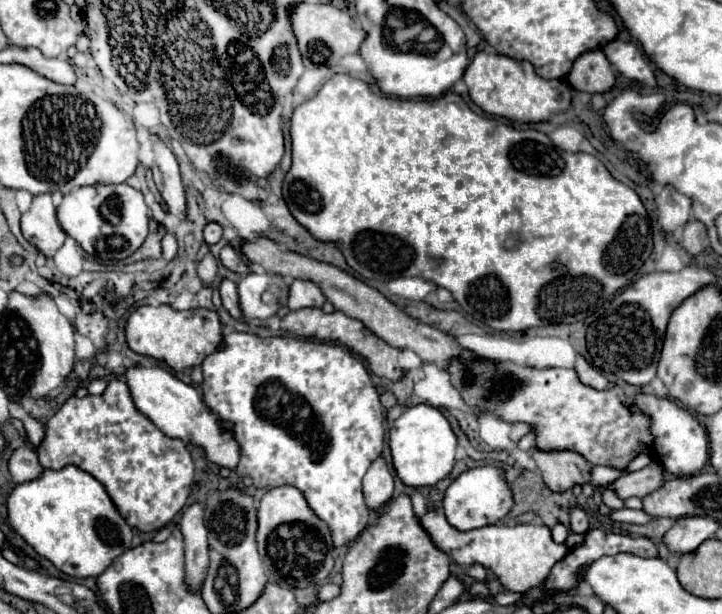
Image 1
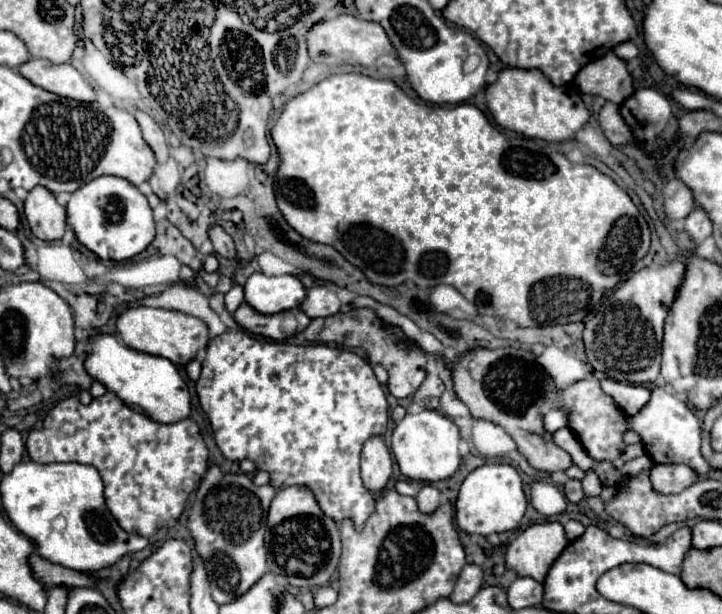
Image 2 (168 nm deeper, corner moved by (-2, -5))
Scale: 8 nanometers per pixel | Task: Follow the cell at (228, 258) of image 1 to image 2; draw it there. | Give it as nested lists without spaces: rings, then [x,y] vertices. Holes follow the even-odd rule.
[[[211,225],[211,227],[209,227],[209,239],[211,239],[211,243],[213,243],[215,253],[219,253],[219,255],[223,255],[223,257],[229,257],[229,259],[235,257],[233,239],[231,239],[231,235],[229,235],[223,227]]]

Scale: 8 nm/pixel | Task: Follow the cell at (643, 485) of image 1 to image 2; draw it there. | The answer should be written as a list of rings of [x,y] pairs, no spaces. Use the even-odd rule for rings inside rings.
[[[653,465],[651,483],[659,493],[679,493],[699,479],[697,471],[687,465]]]

